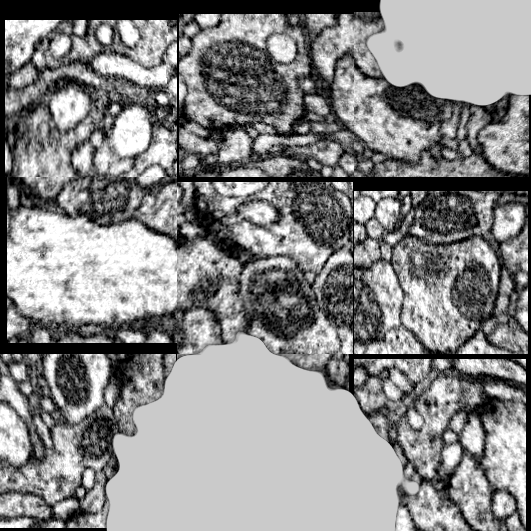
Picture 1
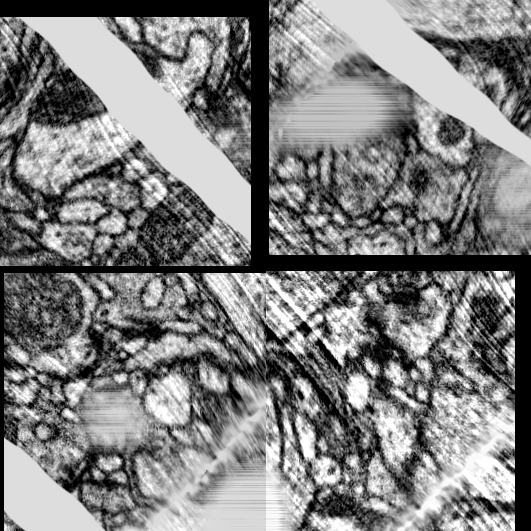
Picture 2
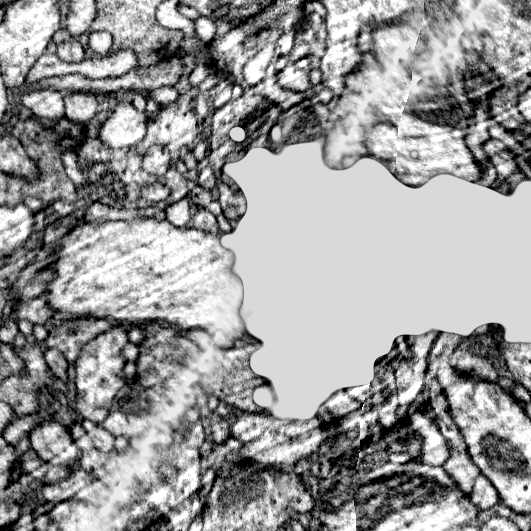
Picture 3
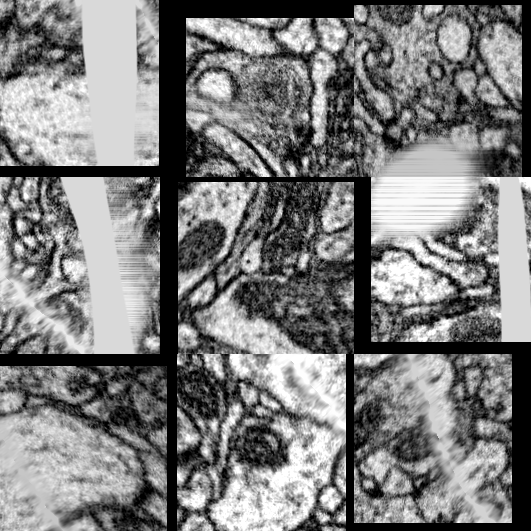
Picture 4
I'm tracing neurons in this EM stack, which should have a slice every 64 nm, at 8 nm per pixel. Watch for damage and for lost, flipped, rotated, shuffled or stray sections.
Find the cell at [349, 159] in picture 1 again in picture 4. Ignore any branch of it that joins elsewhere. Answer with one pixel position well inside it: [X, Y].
[331, 500]

